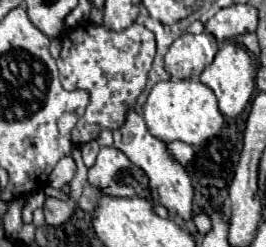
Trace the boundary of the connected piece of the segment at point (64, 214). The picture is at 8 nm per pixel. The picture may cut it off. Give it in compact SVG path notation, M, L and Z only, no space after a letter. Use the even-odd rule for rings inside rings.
M47 197L45 199L45 205L43 205L45 221L49 225L53 225L53 227L63 225L71 217L73 207L75 207L73 201L61 201L61 199L55 199L55 197Z

